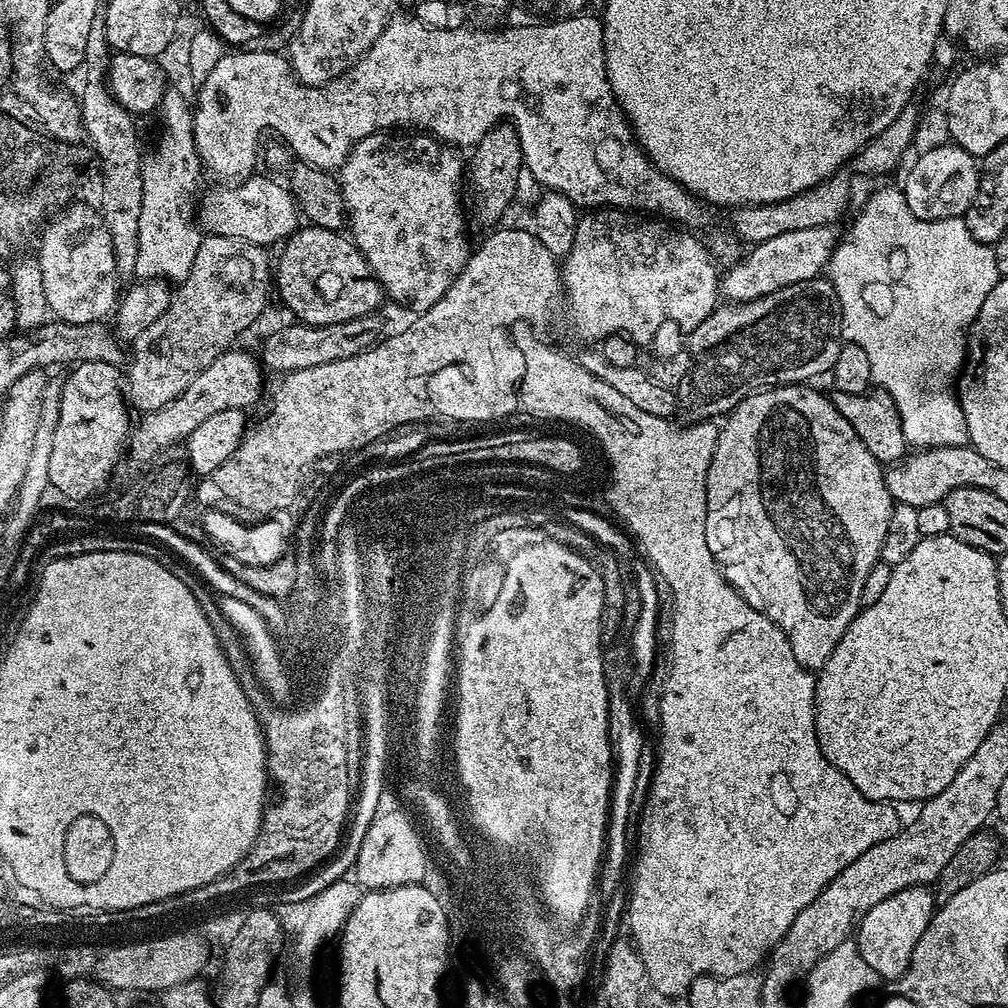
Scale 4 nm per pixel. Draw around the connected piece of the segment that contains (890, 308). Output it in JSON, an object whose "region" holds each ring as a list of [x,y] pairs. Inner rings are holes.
{"region":[[[899,187],[880,188],[865,202],[860,217],[852,224],[852,229],[843,233],[840,243],[836,245],[836,249],[832,252],[832,259],[828,262],[826,272],[832,281],[832,285],[836,287],[836,293],[840,299],[843,339],[862,346],[862,350],[866,350],[866,355],[870,358],[872,383],[892,395],[898,414],[902,418],[902,434],[906,434],[906,442],[913,449],[925,450],[927,448],[958,447],[968,444],[968,427],[964,421],[964,412],[960,409],[960,401],[954,395],[952,379],[959,374],[964,360],[966,364],[966,333],[971,329],[972,323],[980,319],[982,302],[986,302],[986,294],[990,294],[990,290],[994,290],[994,286],[1001,278],[998,262],[994,262],[992,250],[993,245],[978,242],[978,238],[974,238],[974,234],[970,234],[963,218],[955,216],[945,220],[923,220],[912,213],[903,191]]]}

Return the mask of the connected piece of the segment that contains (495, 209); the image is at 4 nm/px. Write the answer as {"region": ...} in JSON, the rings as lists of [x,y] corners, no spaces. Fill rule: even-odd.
{"region":[[[511,123],[495,124],[477,142],[472,154],[470,188],[472,184],[472,204],[476,207],[476,220],[480,224],[492,224],[488,226],[499,225],[503,221],[500,219],[507,214],[508,207],[517,199],[516,187],[519,182],[519,174],[525,168],[520,136]]]}

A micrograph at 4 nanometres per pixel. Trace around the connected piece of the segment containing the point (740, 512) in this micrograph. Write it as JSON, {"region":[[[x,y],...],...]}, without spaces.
{"region":[[[785,384],[779,388],[765,388],[763,392],[754,392],[748,396],[723,421],[716,438],[716,450],[712,455],[712,465],[708,471],[708,513],[706,514],[706,546],[714,554],[724,577],[735,588],[738,595],[754,610],[766,614],[786,634],[792,643],[794,656],[804,668],[819,670],[834,654],[834,646],[850,626],[862,605],[862,586],[866,586],[866,574],[880,560],[882,538],[886,538],[886,526],[890,526],[890,514],[894,501],[884,481],[885,469],[879,460],[866,450],[866,442],[854,434],[854,426],[838,414],[835,403],[825,393],[804,384]]]}

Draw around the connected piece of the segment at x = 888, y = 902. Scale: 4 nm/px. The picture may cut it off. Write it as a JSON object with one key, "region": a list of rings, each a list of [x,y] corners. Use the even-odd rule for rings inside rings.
{"region":[[[927,887],[898,890],[898,894],[890,894],[890,898],[878,902],[878,906],[862,918],[854,933],[855,946],[879,976],[885,981],[895,982],[910,966],[914,946],[918,946],[926,926],[932,920],[933,911],[934,896]]]}

